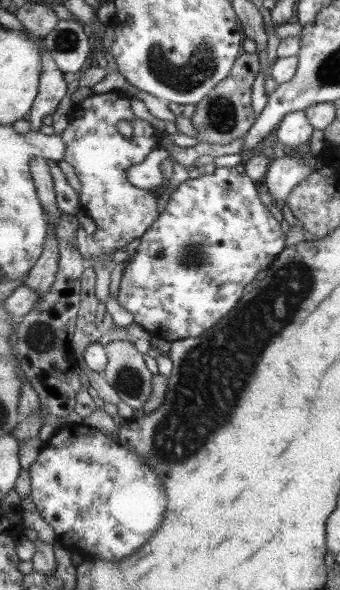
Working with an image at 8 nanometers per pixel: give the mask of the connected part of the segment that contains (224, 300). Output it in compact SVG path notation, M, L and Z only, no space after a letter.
M243 163L234 167L216 165L216 169L211 175L200 174L198 178L188 178L179 184L176 187L176 191L172 191L172 194L169 195L164 212L160 214L159 219L144 233L136 253L126 262L119 287L119 298L117 299L120 305L128 313L133 315L133 321L141 325L149 333L150 338L159 337L160 339L164 339L164 341L170 342L198 337L200 334L206 332L207 329L214 327L216 323L220 323L223 317L226 316L226 313L230 312L239 303L241 300L240 295L244 293L244 287L254 279L254 275L258 271L270 269L271 263L284 251L284 241L287 238L282 233L282 229L280 229L280 223L260 203L256 183L247 176Z

